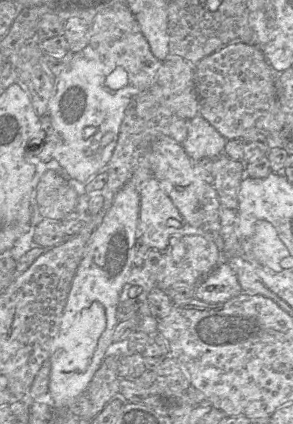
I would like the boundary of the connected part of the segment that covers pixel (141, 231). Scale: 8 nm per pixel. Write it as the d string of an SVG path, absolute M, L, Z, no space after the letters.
M154 178L138 185L140 196L138 235L150 249L164 251L173 235L209 232L188 225Z

